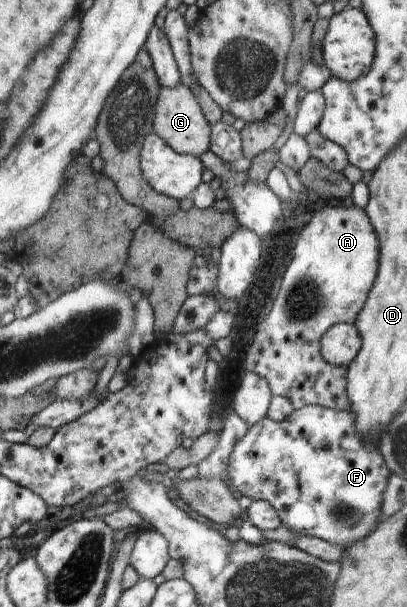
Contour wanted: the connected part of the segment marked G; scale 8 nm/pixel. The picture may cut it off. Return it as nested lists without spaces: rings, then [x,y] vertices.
[[[181,83],[172,86],[172,88],[160,88],[152,129],[178,154],[200,157],[209,151],[211,145],[212,126],[206,120],[206,116],[204,116],[200,104],[194,98],[194,94],[188,89],[188,86]]]

